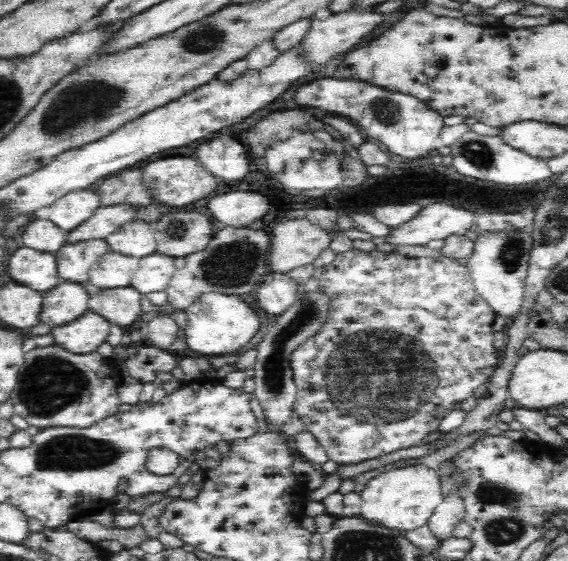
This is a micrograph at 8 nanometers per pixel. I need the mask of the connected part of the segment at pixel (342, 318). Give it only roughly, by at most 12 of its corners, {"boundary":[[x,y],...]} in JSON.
{"boundary":[[349,250],[289,354],[338,466],[436,435],[498,363],[453,258]]}

